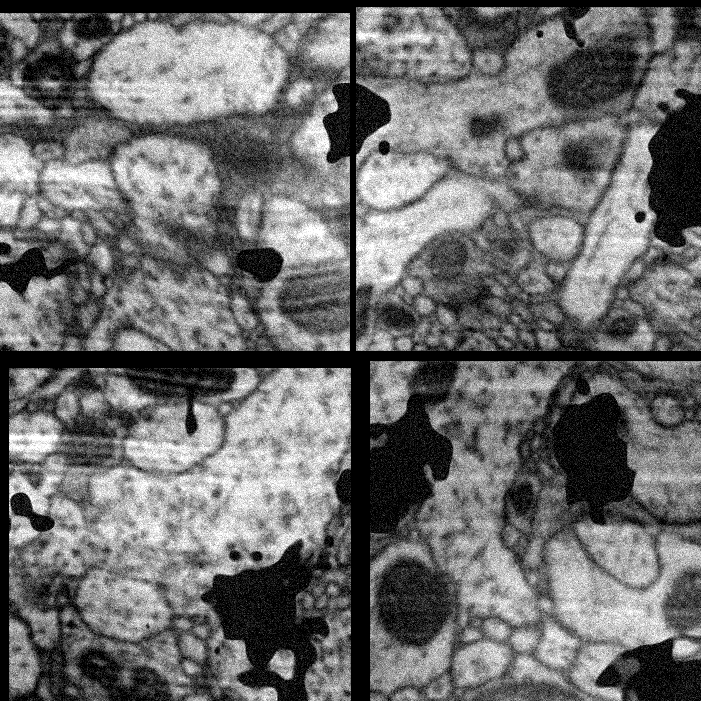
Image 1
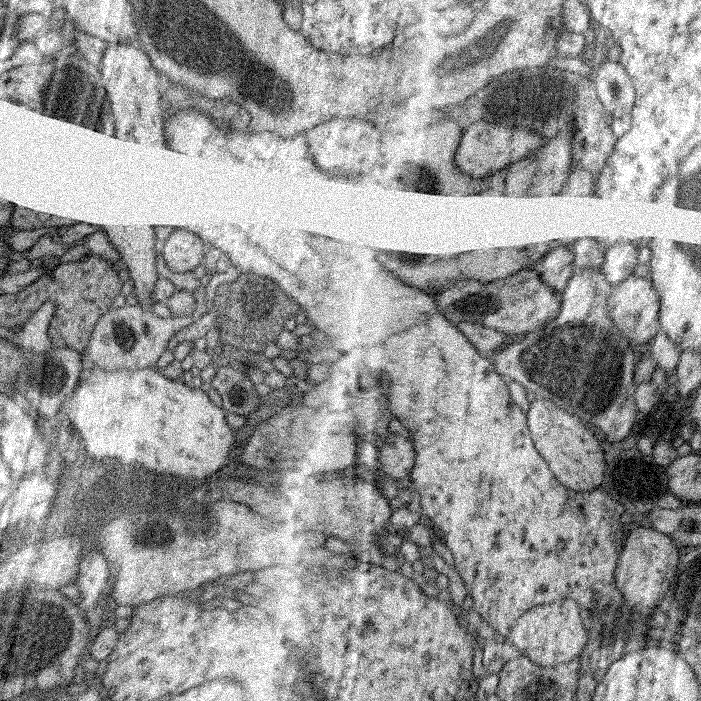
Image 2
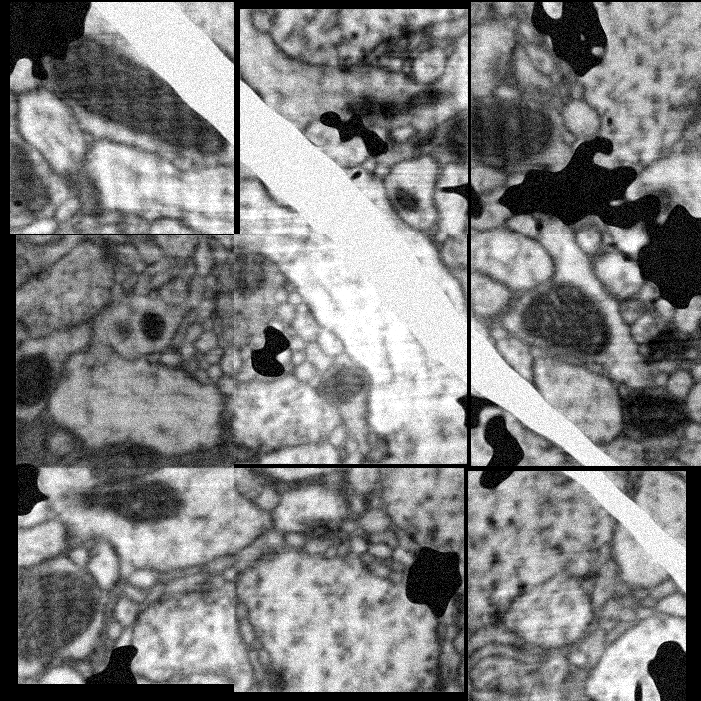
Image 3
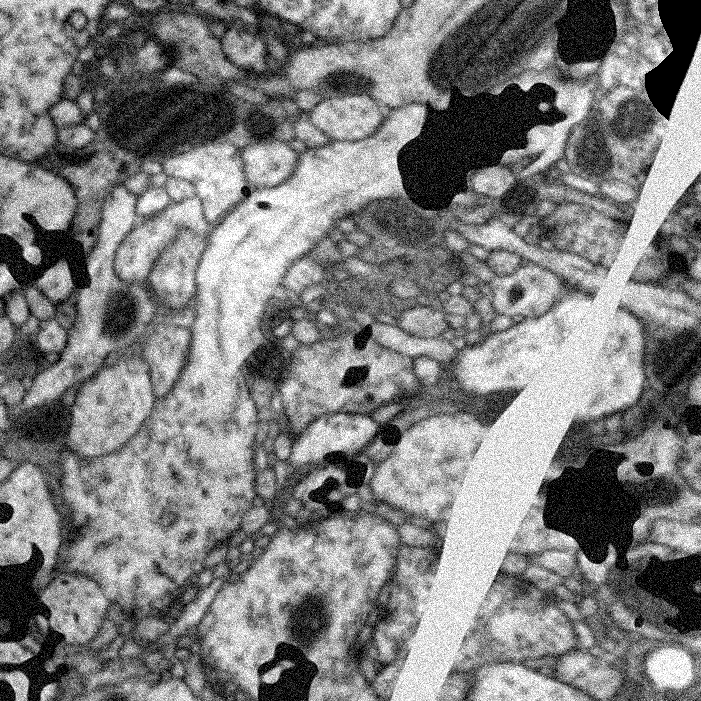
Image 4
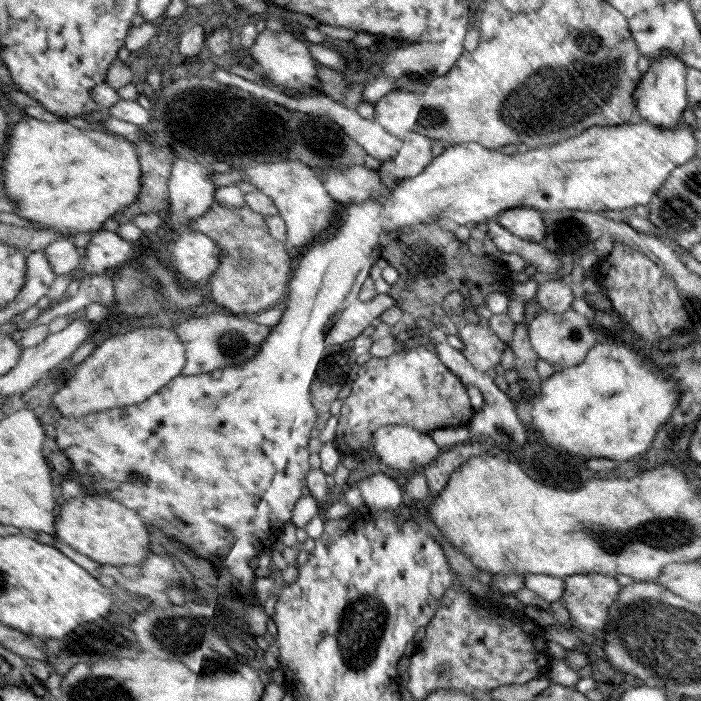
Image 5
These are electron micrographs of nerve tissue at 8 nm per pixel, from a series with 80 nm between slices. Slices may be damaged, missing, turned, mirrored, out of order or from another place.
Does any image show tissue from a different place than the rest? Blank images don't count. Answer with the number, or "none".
none

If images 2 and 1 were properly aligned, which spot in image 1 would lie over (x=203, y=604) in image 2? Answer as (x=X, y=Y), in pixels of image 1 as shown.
(x=157, y=264)

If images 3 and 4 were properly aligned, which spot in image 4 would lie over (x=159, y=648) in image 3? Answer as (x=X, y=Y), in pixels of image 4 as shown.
(x=535, y=629)

